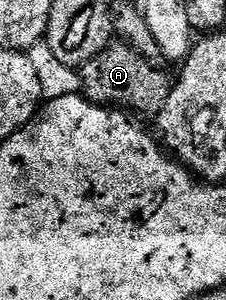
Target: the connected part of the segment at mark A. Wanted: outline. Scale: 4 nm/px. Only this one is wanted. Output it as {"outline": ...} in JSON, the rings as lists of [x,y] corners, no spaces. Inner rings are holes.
{"outline":[[[112,42],[103,52],[96,54],[80,69],[82,78],[81,95],[93,104],[103,106],[117,105],[119,109],[129,110],[139,117],[157,117],[164,106],[172,87],[171,77],[166,77],[158,69],[155,61],[147,60],[126,42]]]}

